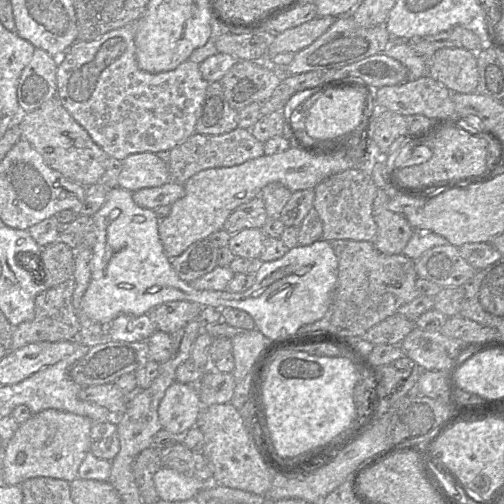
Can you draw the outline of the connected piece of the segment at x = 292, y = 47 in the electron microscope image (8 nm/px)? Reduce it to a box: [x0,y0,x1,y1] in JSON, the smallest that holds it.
[267,16,337,58]

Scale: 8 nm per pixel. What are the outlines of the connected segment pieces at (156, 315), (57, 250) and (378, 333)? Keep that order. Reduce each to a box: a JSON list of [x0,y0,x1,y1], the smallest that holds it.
[[148,301,201,335],[29,241,75,291],[361,313,415,345]]

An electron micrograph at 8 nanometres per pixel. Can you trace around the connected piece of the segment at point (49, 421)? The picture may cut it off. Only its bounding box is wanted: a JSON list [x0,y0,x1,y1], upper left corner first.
[2,409,94,486]

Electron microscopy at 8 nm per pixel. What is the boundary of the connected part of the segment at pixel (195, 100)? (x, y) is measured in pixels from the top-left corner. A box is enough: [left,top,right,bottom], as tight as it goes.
[57,20,209,161]

